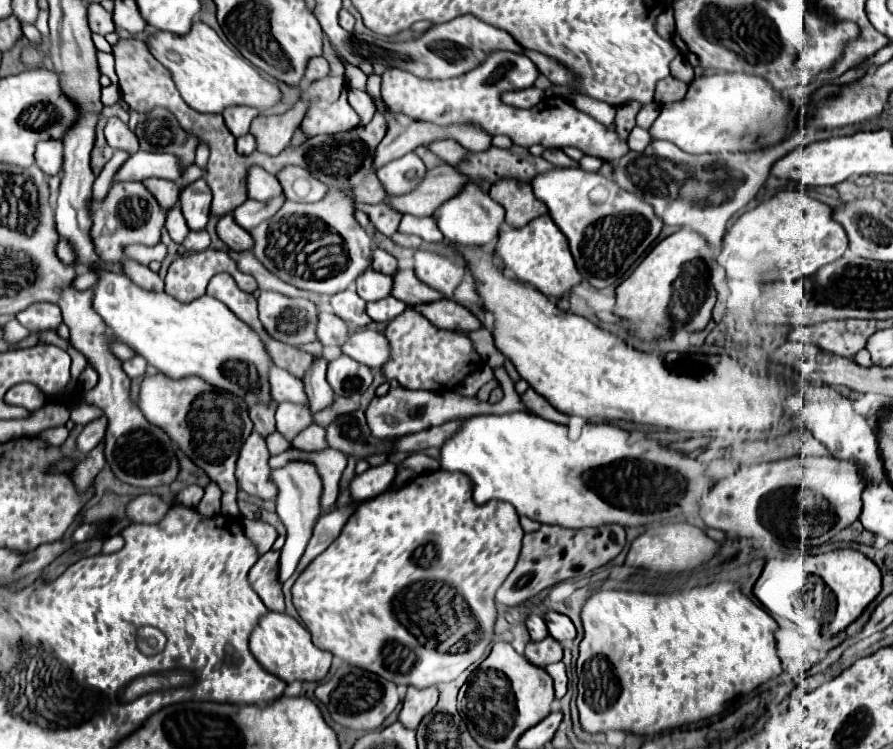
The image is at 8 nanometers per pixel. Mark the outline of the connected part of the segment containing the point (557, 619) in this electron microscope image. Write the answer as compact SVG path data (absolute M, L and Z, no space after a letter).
M548 611L544 615L544 621L546 621L546 627L548 627L550 635L556 641L566 641L566 639L572 641L576 637L576 627L570 621L570 617L566 617L562 613L556 613L556 611Z

